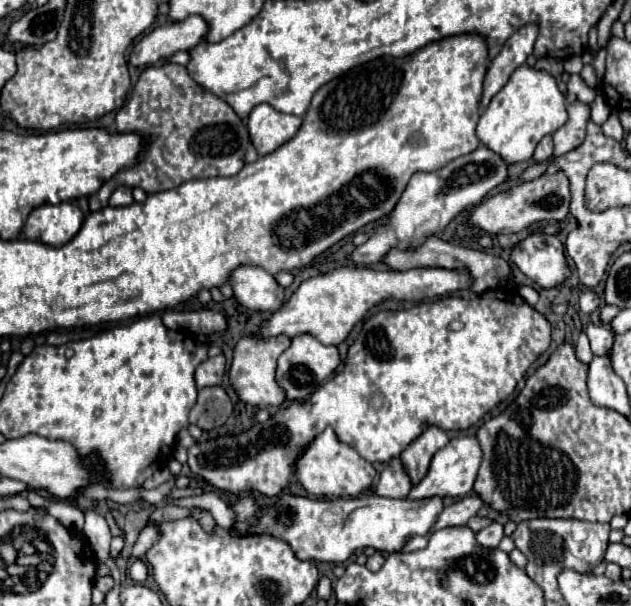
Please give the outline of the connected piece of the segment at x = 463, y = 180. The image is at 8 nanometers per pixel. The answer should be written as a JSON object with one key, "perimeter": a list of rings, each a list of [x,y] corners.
{"perimeter":[[[481,145],[469,155],[457,157],[451,163],[447,163],[443,169],[433,173],[415,173],[401,195],[397,207],[391,213],[391,223],[377,227],[369,241],[361,247],[355,247],[355,251],[349,255],[349,261],[355,265],[373,265],[379,263],[391,247],[407,249],[421,245],[427,237],[439,233],[451,219],[455,219],[463,209],[473,207],[481,203],[481,199],[495,189],[497,185],[505,183],[509,177],[509,165],[499,157],[495,151]]]}

